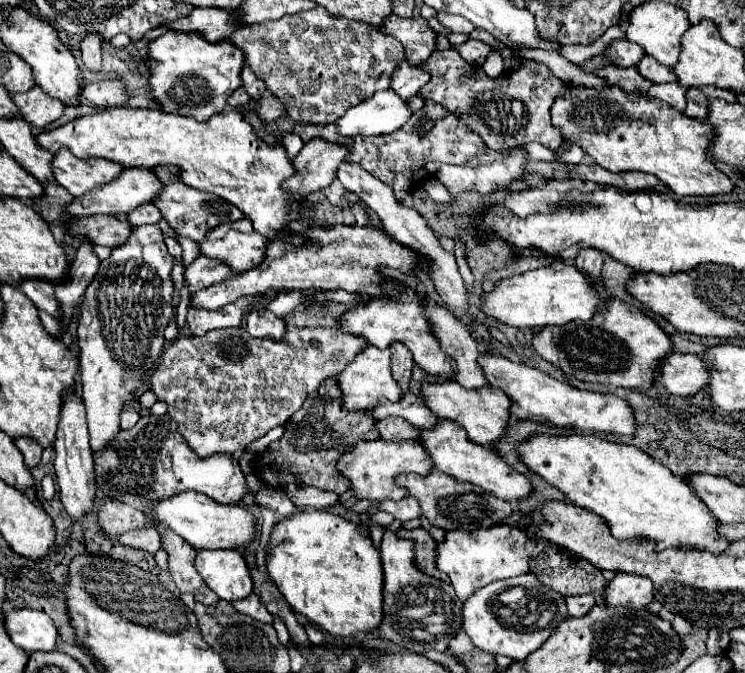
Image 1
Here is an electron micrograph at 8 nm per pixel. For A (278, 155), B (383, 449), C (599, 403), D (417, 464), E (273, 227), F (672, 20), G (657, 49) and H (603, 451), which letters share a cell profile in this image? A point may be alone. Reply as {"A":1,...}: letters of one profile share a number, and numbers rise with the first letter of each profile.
{"A":1,"B":2,"C":3,"D":2,"E":1,"F":4,"G":4,"H":5}

